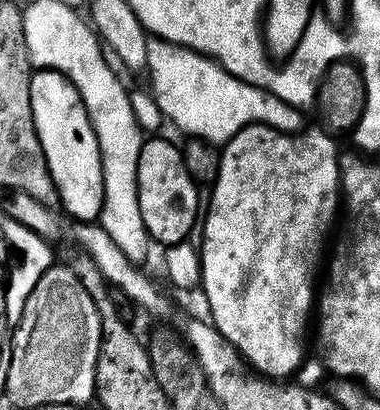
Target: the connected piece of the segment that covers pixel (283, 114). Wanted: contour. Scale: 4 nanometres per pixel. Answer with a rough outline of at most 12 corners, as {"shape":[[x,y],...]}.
{"shape":[[169,40],[146,42],[157,108],[190,137],[302,127],[296,107]]}

